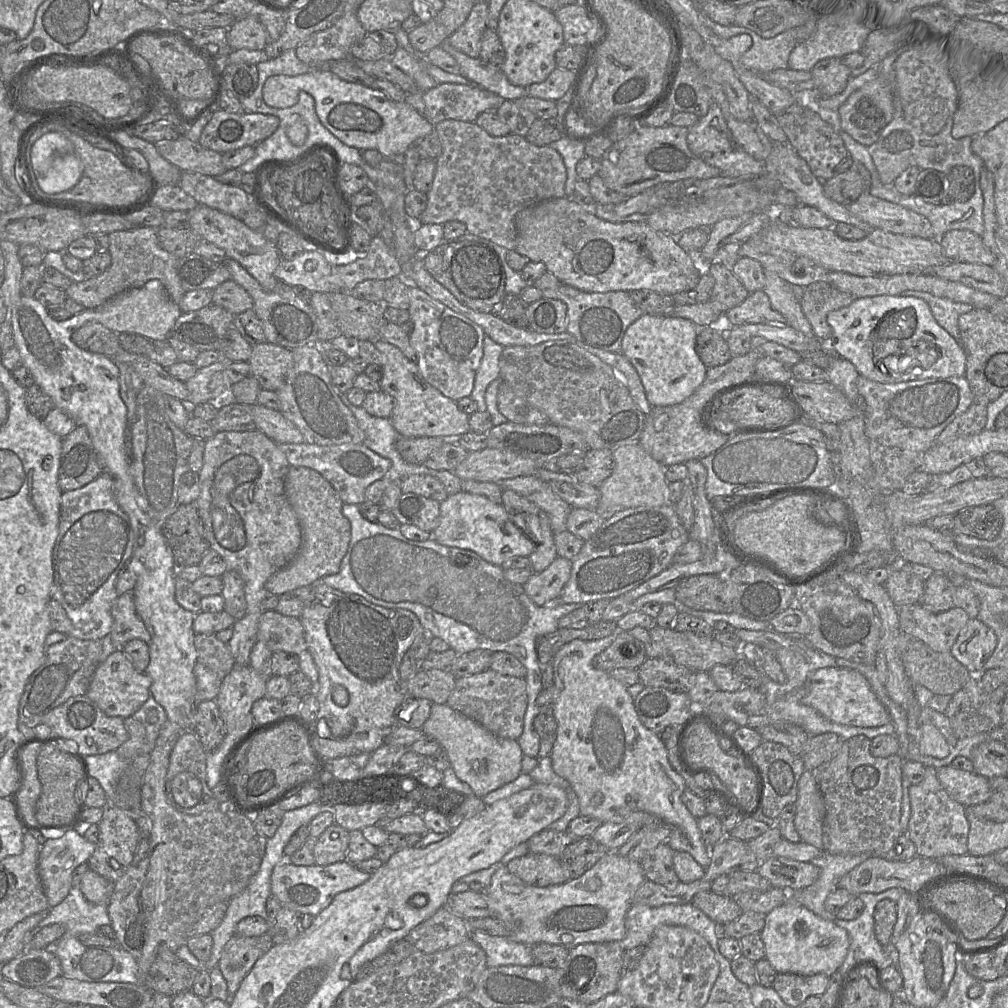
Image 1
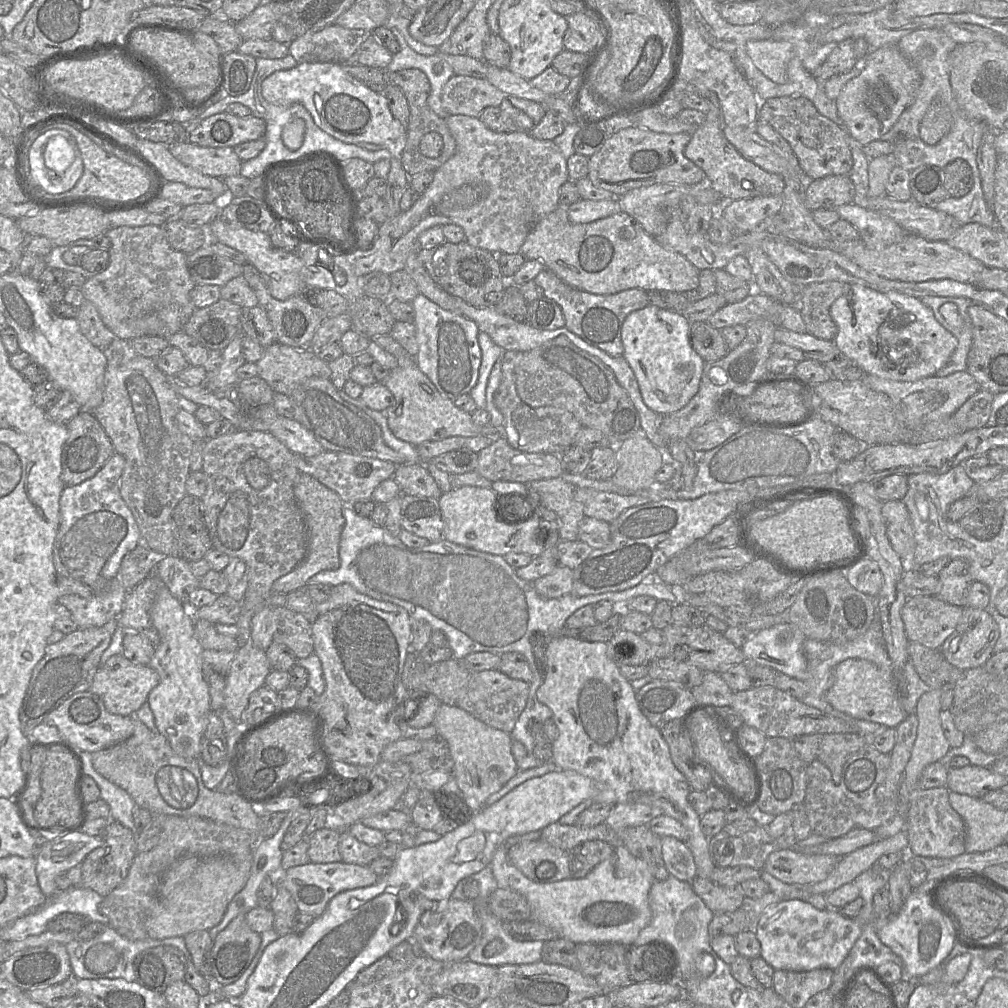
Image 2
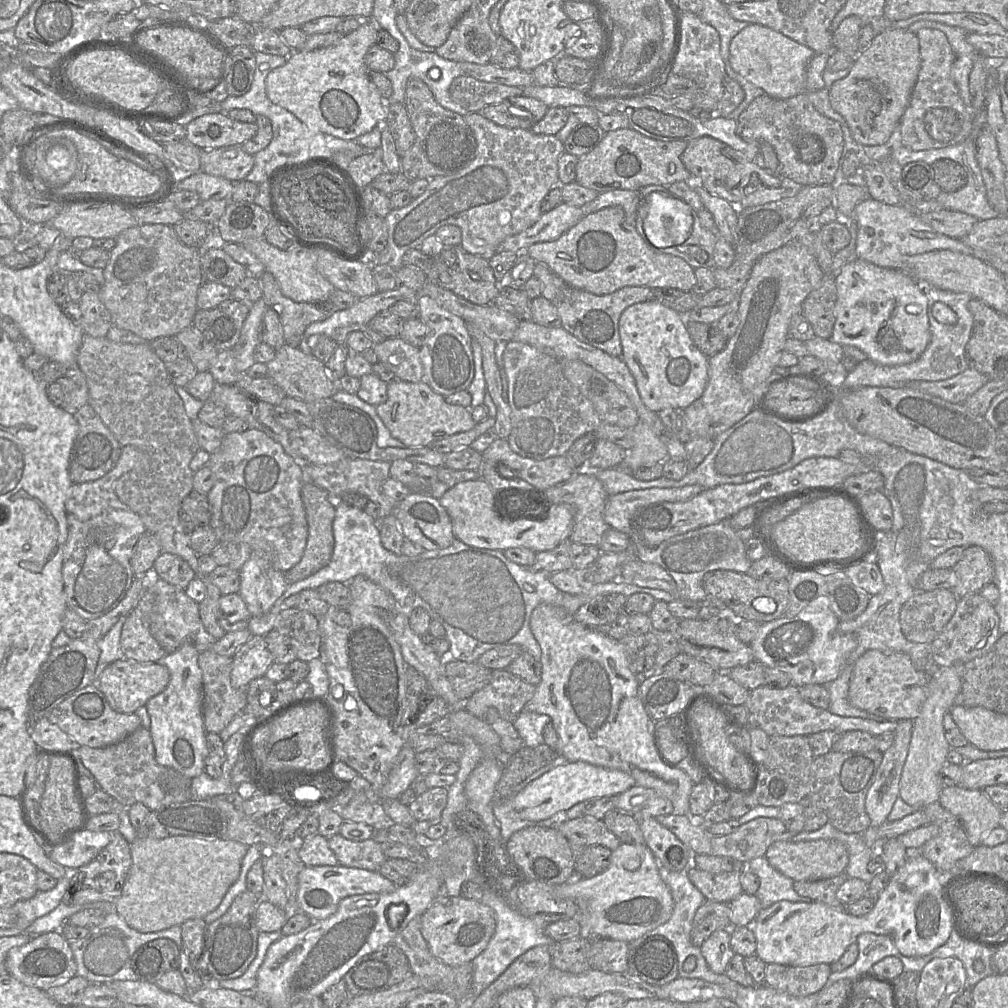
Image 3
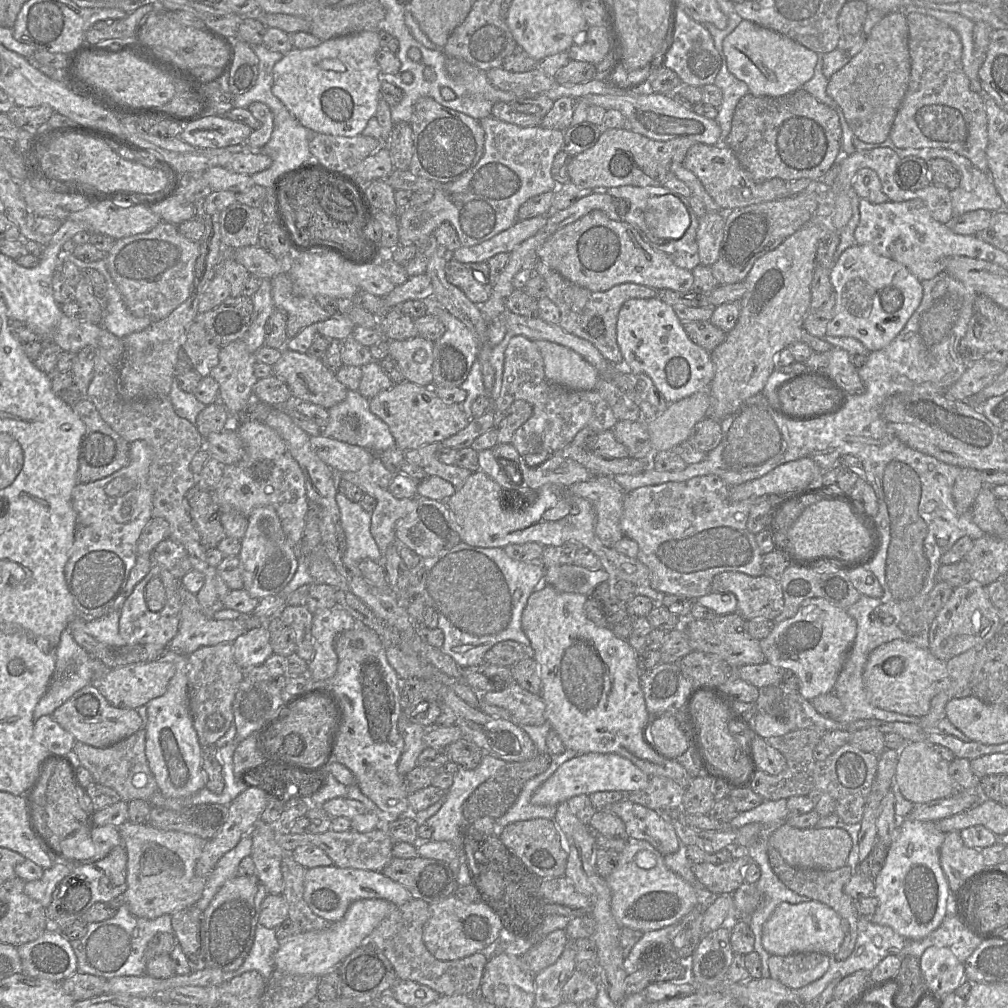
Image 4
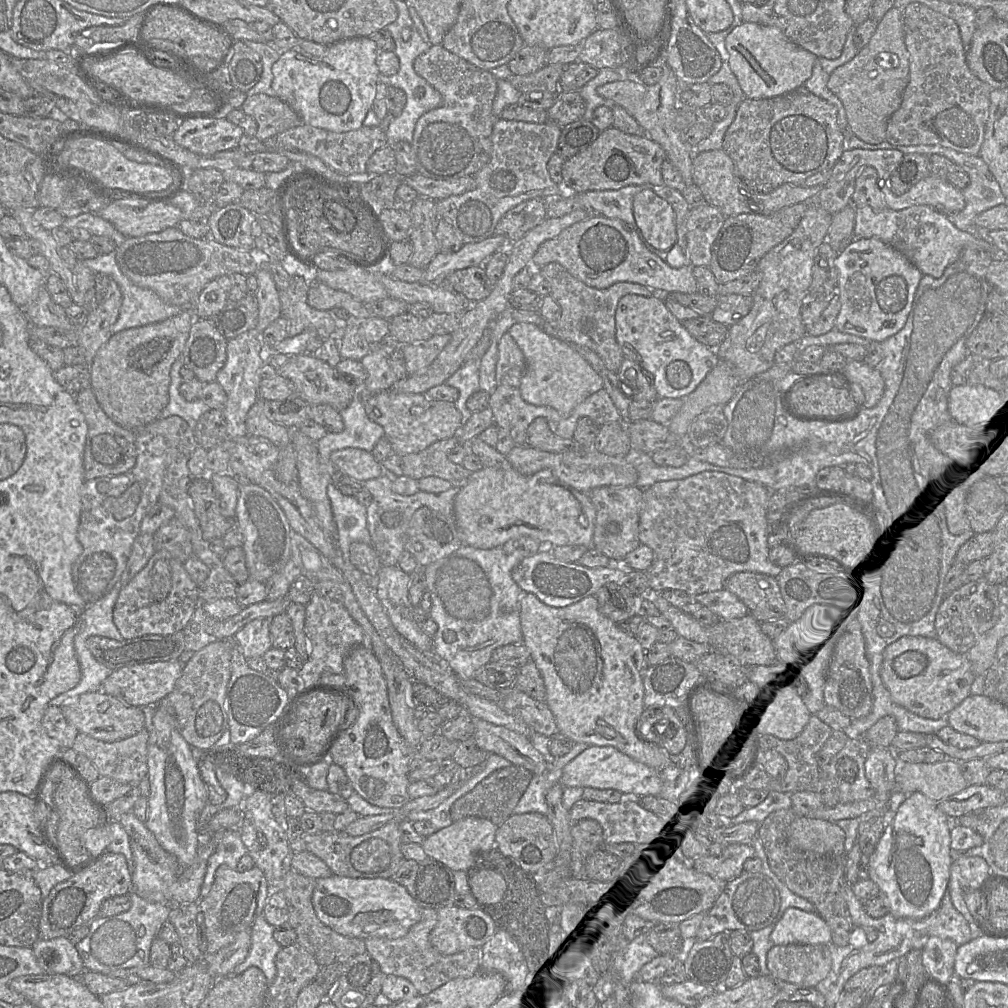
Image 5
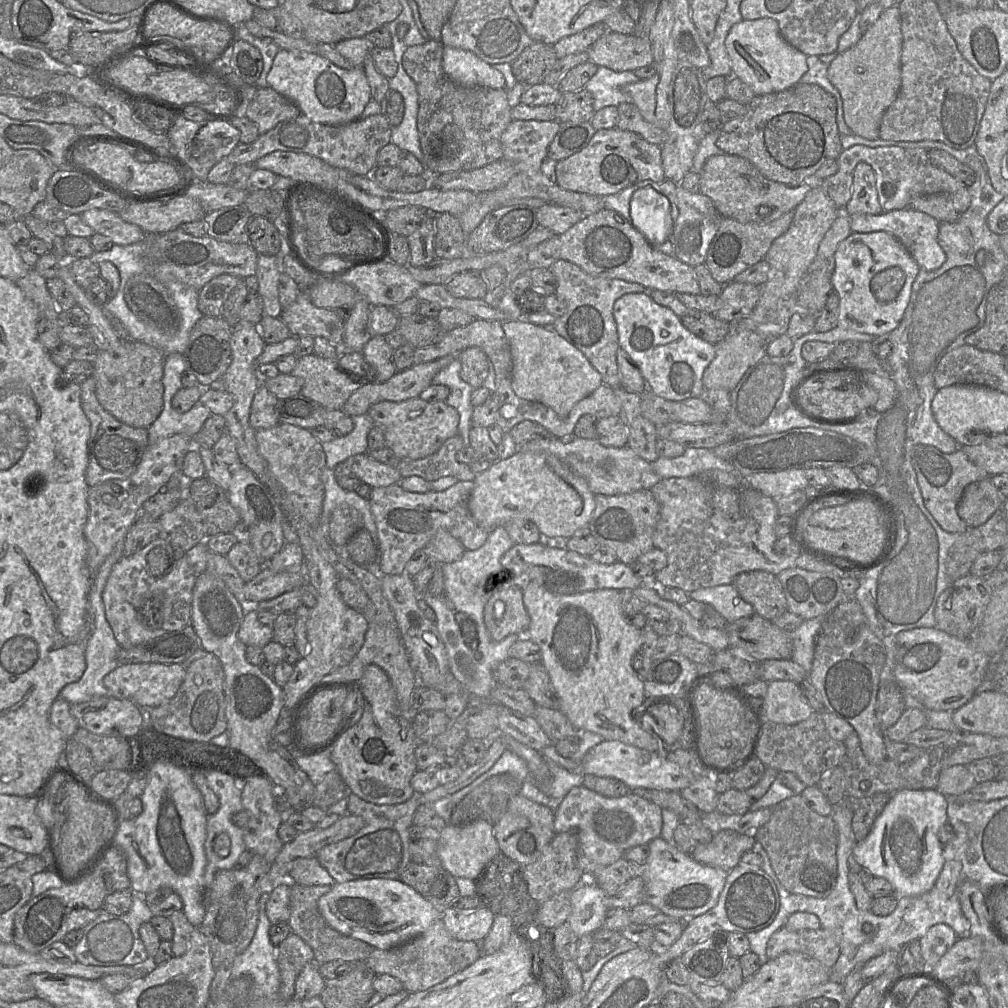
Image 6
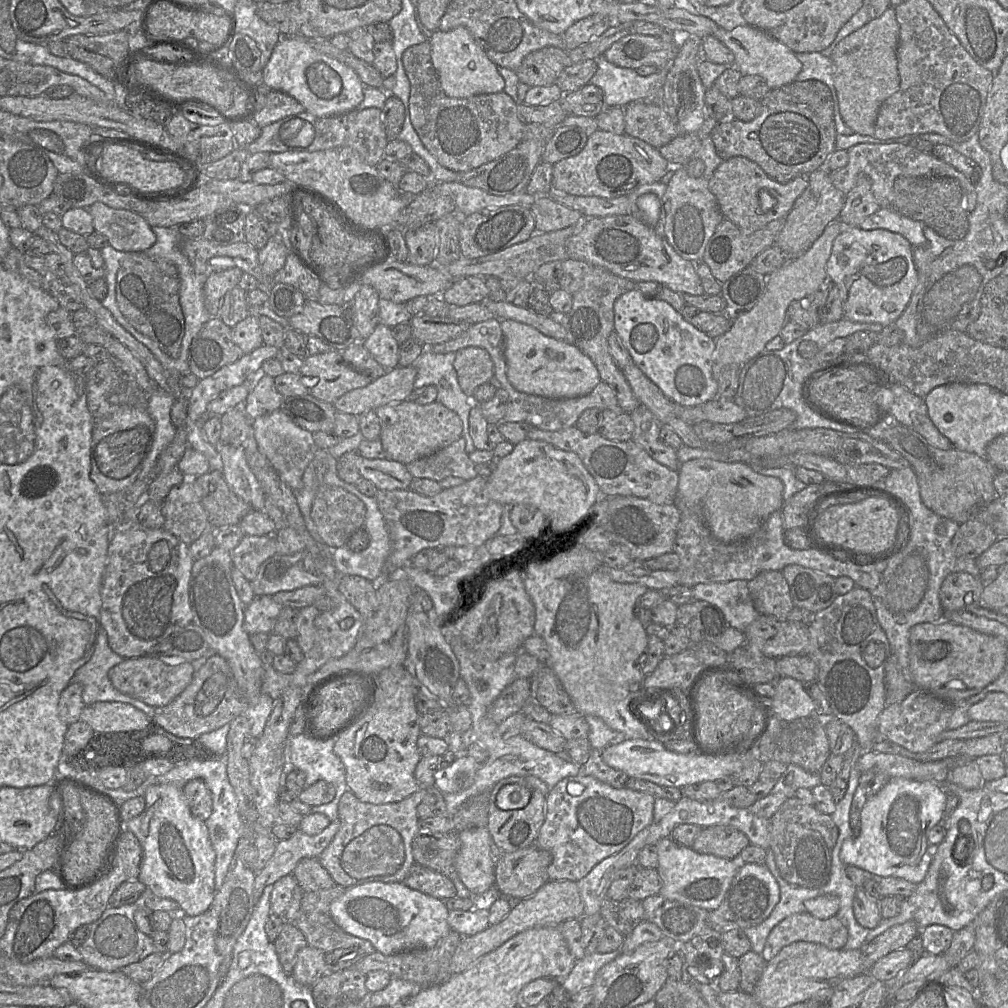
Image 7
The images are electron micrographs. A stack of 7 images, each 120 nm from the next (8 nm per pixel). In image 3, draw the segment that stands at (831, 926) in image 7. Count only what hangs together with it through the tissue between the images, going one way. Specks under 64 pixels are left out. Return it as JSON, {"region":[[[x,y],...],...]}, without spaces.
{"region":[[[826,963],[811,966],[767,964],[765,984],[792,996],[805,997],[820,992],[832,973]]]}

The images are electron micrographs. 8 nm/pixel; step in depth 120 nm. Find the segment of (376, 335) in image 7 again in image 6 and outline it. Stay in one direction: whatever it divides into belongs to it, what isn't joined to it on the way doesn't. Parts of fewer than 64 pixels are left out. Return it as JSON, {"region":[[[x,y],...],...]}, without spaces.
{"region":[[[380,335],[373,336],[363,347],[361,353],[374,369],[374,382],[385,382],[397,372],[394,351]]]}

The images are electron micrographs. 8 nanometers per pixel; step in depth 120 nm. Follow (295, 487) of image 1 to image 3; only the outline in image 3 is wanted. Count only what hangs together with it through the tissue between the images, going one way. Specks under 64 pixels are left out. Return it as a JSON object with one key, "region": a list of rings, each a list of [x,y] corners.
{"region":[[[306,480],[301,488],[301,498],[306,511],[308,537],[301,560],[285,572],[285,579],[289,585],[303,580],[328,565],[334,550],[333,520],[335,517],[335,501],[329,493]]]}

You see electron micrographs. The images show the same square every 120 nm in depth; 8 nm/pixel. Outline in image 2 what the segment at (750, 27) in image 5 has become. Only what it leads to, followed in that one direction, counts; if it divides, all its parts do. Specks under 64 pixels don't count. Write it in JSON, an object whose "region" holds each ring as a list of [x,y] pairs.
{"region":[[[750,40],[746,53],[755,67],[776,84],[787,81],[787,65],[792,57],[793,46],[786,41]]]}

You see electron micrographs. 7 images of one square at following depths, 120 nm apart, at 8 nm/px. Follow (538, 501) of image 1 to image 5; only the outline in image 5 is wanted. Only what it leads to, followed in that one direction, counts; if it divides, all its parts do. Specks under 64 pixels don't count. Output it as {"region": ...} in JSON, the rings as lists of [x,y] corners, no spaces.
{"region":[[[637,486],[597,487],[587,492],[596,508],[596,520],[593,532],[593,546],[611,561],[624,561],[626,555],[635,550],[639,540],[639,520],[643,505],[644,489]]]}

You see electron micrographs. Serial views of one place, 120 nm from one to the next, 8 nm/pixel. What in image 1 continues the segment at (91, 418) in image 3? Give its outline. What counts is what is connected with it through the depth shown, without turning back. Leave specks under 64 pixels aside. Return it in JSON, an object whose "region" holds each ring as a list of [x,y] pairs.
{"region":[[[76,425],[62,440],[58,485],[62,492],[79,489],[102,473],[86,427]]]}

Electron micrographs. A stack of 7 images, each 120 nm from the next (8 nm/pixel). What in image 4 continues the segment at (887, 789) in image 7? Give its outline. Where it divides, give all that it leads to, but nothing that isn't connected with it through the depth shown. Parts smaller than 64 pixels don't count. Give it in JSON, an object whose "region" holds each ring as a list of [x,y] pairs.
{"region":[[[906,817],[899,821],[899,826],[897,829],[897,837],[892,842],[892,844],[887,848],[887,857],[885,860],[885,864],[881,872],[879,873],[879,875],[874,880],[874,883],[875,883],[874,894],[879,900],[879,904],[878,904],[875,914],[869,917],[869,919],[873,923],[876,923],[878,925],[883,925],[883,926],[889,926],[899,935],[905,938],[912,939],[912,940],[921,940],[927,937],[931,932],[936,930],[941,925],[941,923],[943,922],[944,918],[946,917],[948,913],[948,899],[950,896],[949,884],[940,863],[940,848],[945,840],[945,837],[946,837],[946,834],[941,832],[937,828],[936,822],[917,821],[917,820],[911,819],[910,817]]]}

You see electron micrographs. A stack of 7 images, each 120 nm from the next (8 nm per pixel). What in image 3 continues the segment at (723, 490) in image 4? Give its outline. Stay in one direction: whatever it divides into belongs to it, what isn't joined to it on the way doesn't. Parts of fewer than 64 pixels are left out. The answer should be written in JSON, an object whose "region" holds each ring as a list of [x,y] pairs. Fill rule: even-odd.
{"region":[[[686,485],[679,488],[649,488],[631,490],[607,499],[604,520],[608,526],[623,532],[630,537],[632,531],[632,516],[642,507],[662,502],[684,502],[705,489],[700,485]],[[729,519],[674,536],[654,548],[638,544],[637,557],[643,562],[657,564],[673,578],[678,588],[678,599],[697,603],[707,599],[703,586],[707,573],[727,570],[745,574],[752,565],[746,554],[745,542],[737,536]]]}

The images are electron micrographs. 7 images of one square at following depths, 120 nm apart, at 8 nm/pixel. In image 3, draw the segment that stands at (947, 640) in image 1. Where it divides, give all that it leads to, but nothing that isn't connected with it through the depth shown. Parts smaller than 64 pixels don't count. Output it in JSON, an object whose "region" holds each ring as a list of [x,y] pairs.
{"region":[[[951,589],[917,592],[900,611],[900,626],[905,638],[931,644],[953,617],[958,600]]]}

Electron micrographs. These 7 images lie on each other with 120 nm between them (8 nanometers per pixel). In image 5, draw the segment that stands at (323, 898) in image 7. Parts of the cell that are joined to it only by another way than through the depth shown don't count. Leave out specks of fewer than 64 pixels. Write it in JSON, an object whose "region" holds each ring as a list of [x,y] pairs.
{"region":[[[291,868],[286,870],[283,879],[282,890],[289,911],[288,923],[296,932],[296,942],[312,954],[320,966],[344,963],[365,953],[367,947],[364,939],[341,935],[319,920],[312,904],[315,880],[317,879],[304,876]]]}

